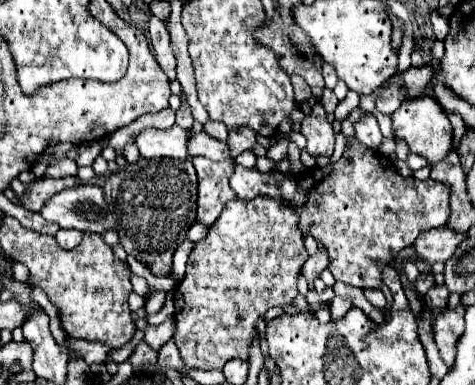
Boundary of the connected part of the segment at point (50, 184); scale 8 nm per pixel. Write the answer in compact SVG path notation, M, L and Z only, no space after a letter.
M43 177L43 179L37 179L37 181L29 183L27 189L25 189L25 195L17 195L17 199L21 201L21 205L25 209L39 211L49 197L53 197L55 193L59 193L59 191L63 191L67 187L73 187L73 185L79 185L77 177L67 177L67 179Z

